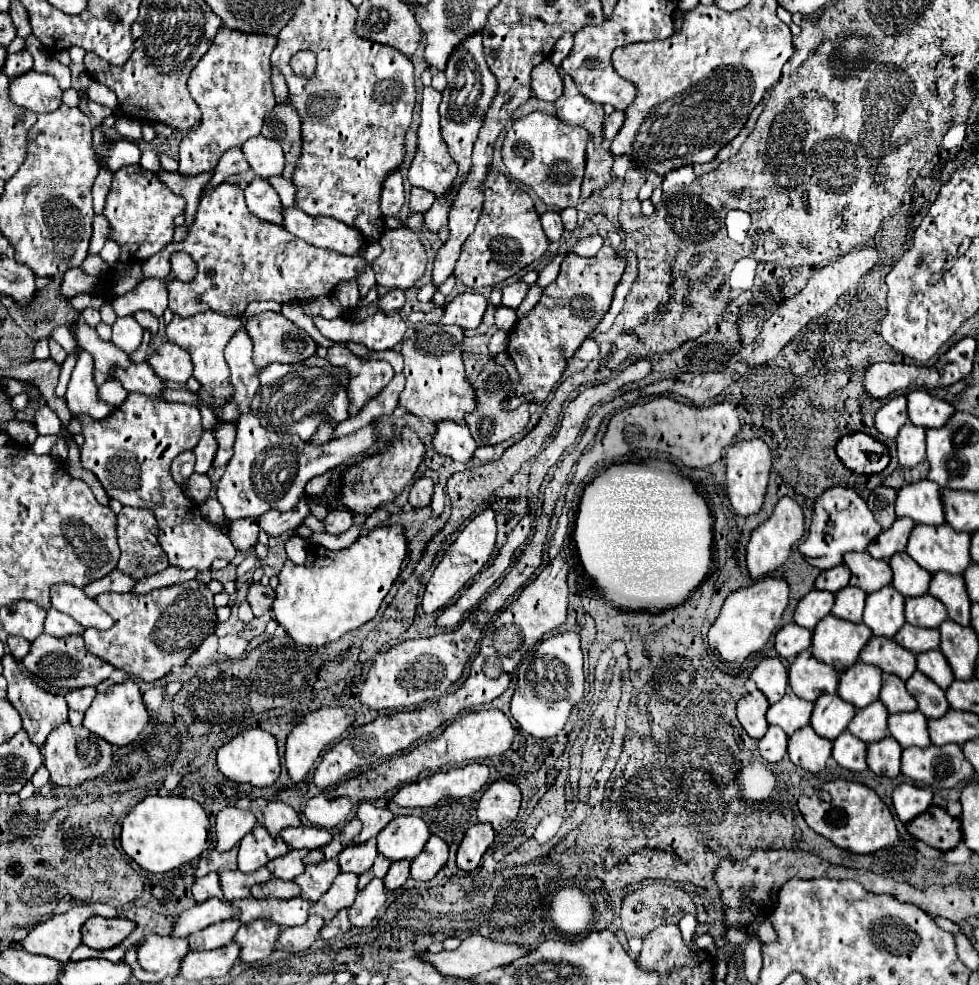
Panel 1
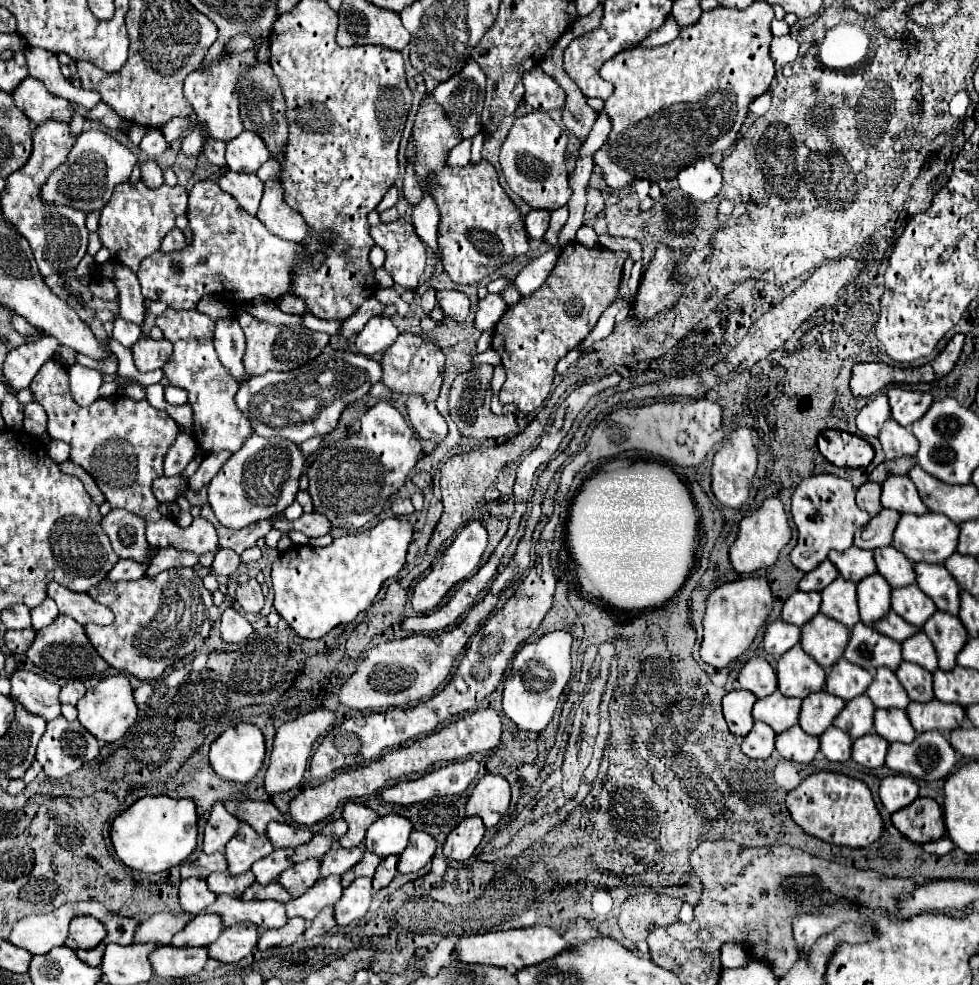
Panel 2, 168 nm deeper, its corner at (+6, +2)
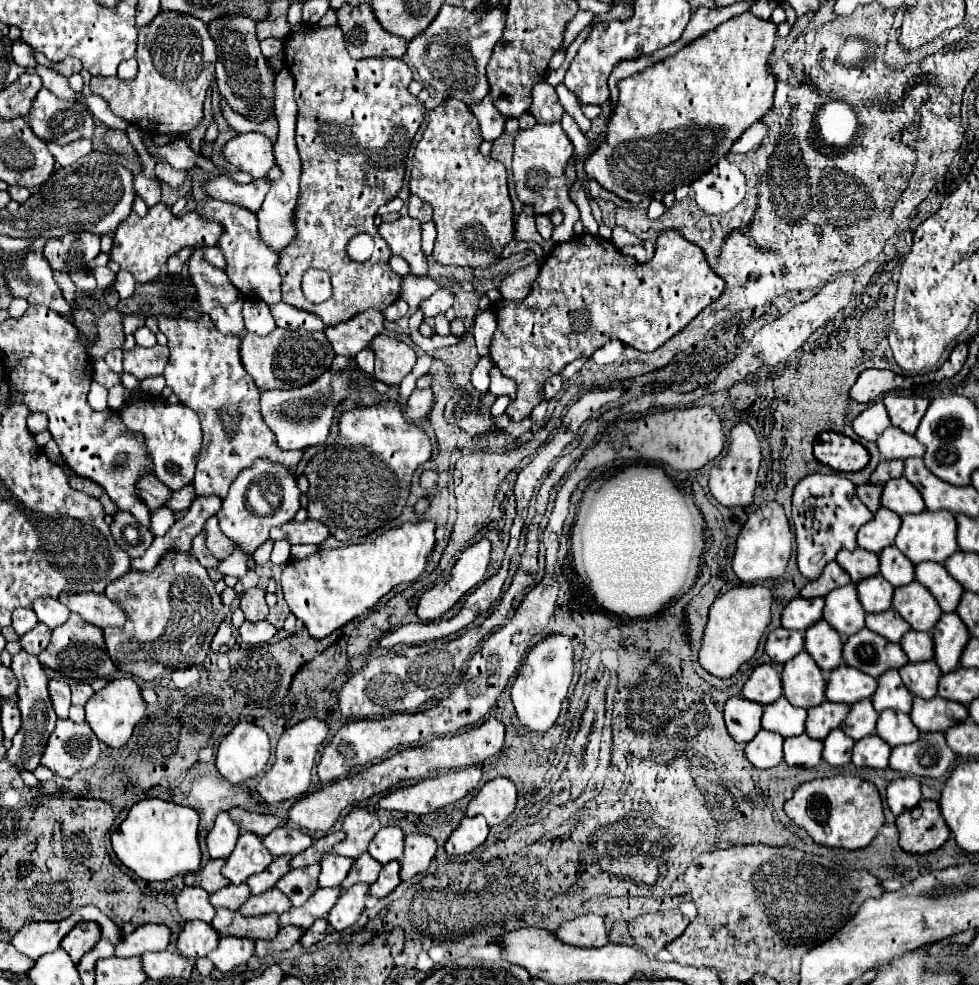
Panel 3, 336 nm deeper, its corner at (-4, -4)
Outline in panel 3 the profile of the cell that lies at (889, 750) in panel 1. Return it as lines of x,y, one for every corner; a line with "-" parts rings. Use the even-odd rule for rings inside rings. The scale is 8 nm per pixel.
869,735
859,739
853,747
853,765
855,767
871,767
871,769
887,769
889,767
891,747
879,735

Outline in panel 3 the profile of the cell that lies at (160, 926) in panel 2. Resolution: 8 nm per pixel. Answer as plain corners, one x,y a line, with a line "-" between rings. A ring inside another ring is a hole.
141,925
135,929
135,933
125,935
115,955
133,957
149,951
165,951
171,945
171,939
173,931
167,925

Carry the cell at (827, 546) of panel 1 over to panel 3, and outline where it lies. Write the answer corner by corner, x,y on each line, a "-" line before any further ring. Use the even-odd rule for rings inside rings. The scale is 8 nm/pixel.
807,475
803,477
793,493
793,525
797,535
797,565
803,577
817,579
823,573
823,567
835,559
837,551
857,549
857,531
873,513
859,501
855,493
855,485
839,475

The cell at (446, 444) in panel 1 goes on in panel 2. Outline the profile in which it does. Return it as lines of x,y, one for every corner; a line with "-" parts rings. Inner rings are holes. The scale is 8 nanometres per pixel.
407,397
405,401
409,425
423,439
441,443
447,435
447,421
435,409
435,403
425,403
423,397

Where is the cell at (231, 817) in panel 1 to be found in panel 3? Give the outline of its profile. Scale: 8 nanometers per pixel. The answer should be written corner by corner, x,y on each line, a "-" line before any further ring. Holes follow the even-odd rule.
219,813
213,829
207,835
207,849
213,859
227,859
239,837
239,825
229,813

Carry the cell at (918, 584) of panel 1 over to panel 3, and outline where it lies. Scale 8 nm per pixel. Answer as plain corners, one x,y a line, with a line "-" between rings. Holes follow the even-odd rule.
895,545
887,547
881,551
881,567
879,573
893,585
893,587
903,587
911,581
915,581
915,565
897,551

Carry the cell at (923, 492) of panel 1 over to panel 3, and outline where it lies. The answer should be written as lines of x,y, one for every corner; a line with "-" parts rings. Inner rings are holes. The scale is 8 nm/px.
905,477
885,483
881,503
883,503
883,507
895,511
897,515
925,511
925,503
921,499
921,493
917,493
917,489

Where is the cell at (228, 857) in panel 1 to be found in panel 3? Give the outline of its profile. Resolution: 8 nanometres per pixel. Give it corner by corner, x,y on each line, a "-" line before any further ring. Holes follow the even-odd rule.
211,859
205,867
201,867
195,873
185,875
185,885
193,885
193,887
203,887
209,893
215,893
219,889
223,889
225,885
229,885
229,879
225,879
221,875
221,867
223,867
223,859

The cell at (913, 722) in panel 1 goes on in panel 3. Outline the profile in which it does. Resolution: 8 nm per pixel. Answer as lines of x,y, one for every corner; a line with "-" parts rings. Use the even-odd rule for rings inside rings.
887,709
879,715
877,735
881,739
885,739
891,747
897,747
897,745
907,745
907,743
917,741
919,729
913,725
913,721
907,713

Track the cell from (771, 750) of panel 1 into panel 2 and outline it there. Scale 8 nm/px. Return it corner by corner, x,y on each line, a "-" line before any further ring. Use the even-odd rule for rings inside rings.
755,721
753,729
741,743
741,751
751,759
767,759
775,749
775,731
769,725

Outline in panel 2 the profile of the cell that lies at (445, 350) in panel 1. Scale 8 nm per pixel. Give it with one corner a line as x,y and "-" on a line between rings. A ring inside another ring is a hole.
401,333
391,347
383,353
379,359
379,365
383,367
383,385
387,385
391,391
399,393
417,393
423,395
427,403
433,403
439,395
441,381
443,381
443,371
445,371
445,355
439,347
433,343
425,343
421,335
413,333

